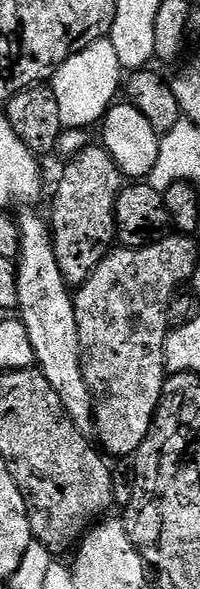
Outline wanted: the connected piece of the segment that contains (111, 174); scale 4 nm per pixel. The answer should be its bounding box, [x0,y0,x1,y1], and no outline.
[50,145,124,289]

